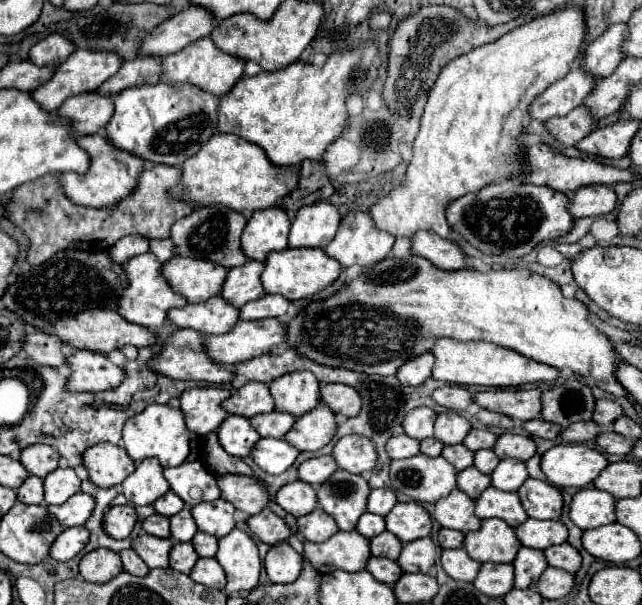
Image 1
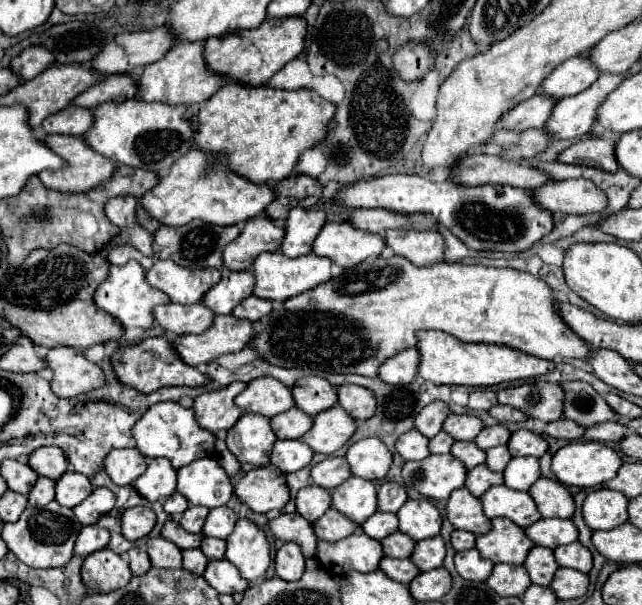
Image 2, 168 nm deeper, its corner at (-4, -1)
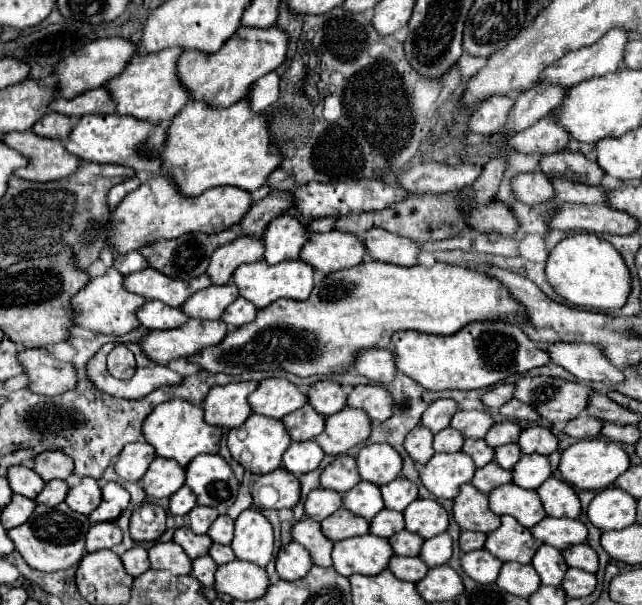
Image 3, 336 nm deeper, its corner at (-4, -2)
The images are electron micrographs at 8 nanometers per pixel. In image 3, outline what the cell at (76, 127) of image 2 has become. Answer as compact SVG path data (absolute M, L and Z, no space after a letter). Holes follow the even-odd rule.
M49 112L49 114L45 114L41 120L37 120L31 130L33 130L37 136L43 136L43 138L65 140L65 138L69 136L71 128L73 128L71 118L67 118L67 116L63 116L63 114L53 114L53 112Z

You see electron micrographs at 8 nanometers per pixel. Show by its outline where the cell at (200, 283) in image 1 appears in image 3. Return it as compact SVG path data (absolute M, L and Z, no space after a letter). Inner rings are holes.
M145 268L141 272L127 274L123 280L123 286L127 292L139 294L145 300L159 300L163 304L179 308L191 294L211 286L211 280L207 274L203 274L195 280L189 280L189 282L171 280L169 276L163 276L161 272L157 272L153 268Z

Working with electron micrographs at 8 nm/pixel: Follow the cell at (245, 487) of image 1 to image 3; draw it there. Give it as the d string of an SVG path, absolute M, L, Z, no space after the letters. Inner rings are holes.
M277 468L257 478L251 494L253 494L253 504L259 510L295 508L299 502L301 484L297 476L293 476L289 470Z

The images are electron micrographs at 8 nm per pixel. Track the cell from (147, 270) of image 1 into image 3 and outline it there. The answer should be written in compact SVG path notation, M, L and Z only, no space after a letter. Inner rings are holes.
M107 268L103 276L91 278L85 288L81 288L73 300L71 300L71 320L75 326L81 326L85 330L97 332L97 334L113 334L123 336L135 328L139 328L139 322L135 320L135 308L143 304L145 300L141 296L135 296L123 288L123 274L115 268Z

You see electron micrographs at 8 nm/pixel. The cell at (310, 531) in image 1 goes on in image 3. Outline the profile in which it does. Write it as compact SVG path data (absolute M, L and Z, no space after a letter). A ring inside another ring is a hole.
M341 508L339 512L331 514L329 518L325 518L321 522L323 534L333 540L339 542L343 538L353 538L353 536L361 536L369 532L369 522L353 512L347 512L347 508Z

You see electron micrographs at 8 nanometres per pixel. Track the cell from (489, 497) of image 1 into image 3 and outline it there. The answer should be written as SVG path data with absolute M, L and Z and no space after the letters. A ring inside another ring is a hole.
M513 482L495 488L489 494L489 506L499 516L509 514L517 518L525 528L533 528L547 516L537 490L523 490Z

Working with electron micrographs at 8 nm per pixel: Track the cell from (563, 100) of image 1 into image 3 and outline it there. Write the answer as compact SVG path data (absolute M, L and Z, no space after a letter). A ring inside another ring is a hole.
M491 96L477 104L477 108L471 112L467 128L469 132L491 136L495 132L501 132L507 122L507 112L511 110L513 100L507 96Z

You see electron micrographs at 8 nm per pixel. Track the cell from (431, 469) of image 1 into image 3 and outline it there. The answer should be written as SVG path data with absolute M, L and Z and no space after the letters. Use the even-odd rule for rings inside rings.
M463 452L455 454L435 454L421 468L421 482L437 498L453 500L459 494L459 486L471 482L475 474L475 464L471 456Z

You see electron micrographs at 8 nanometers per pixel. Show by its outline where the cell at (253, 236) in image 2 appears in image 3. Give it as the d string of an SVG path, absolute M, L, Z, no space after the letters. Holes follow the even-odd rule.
M239 236L237 240L219 246L211 254L207 274L213 284L227 284L237 266L257 262L261 258L263 258L263 240Z

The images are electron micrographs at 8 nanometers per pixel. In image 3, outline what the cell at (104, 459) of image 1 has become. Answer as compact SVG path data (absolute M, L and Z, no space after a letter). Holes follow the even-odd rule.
M133 442L123 448L119 454L119 462L115 464L117 474L123 480L141 480L149 468L149 464L155 458L155 448L147 442Z

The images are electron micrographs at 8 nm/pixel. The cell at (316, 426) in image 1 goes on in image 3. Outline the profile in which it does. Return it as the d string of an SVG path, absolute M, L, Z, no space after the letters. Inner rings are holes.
M343 408L341 412L327 418L325 430L315 442L325 450L325 454L345 454L349 448L365 442L371 434L371 418L363 410Z

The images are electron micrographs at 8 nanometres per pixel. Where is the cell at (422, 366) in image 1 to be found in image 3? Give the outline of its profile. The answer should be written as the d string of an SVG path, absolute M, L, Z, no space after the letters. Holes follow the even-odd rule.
M361 350L355 356L353 370L371 382L389 384L395 376L395 366L391 364L391 350Z

